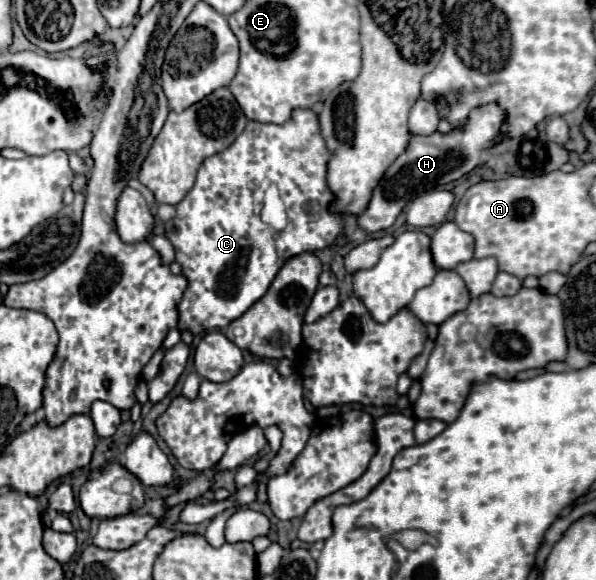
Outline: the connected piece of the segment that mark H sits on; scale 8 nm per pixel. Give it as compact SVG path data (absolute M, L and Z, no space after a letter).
M487 104L483 108L475 108L469 116L467 126L463 128L453 128L449 134L435 132L431 136L413 136L409 140L407 150L389 166L389 170L375 186L369 206L357 216L357 228L367 234L387 230L389 226L393 226L403 206L415 196L431 192L441 184L455 182L467 172L471 172L479 164L481 150L487 150L499 140L503 140L503 134L499 132L503 118L505 112L497 104Z

